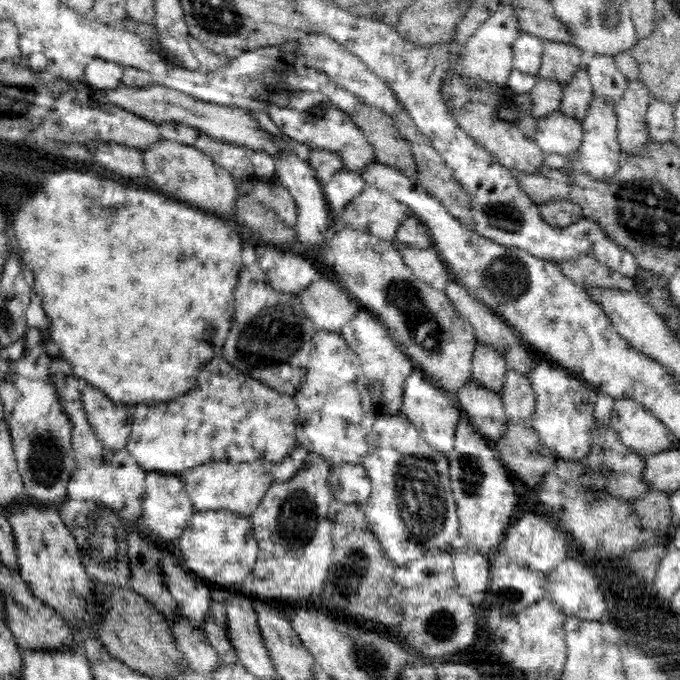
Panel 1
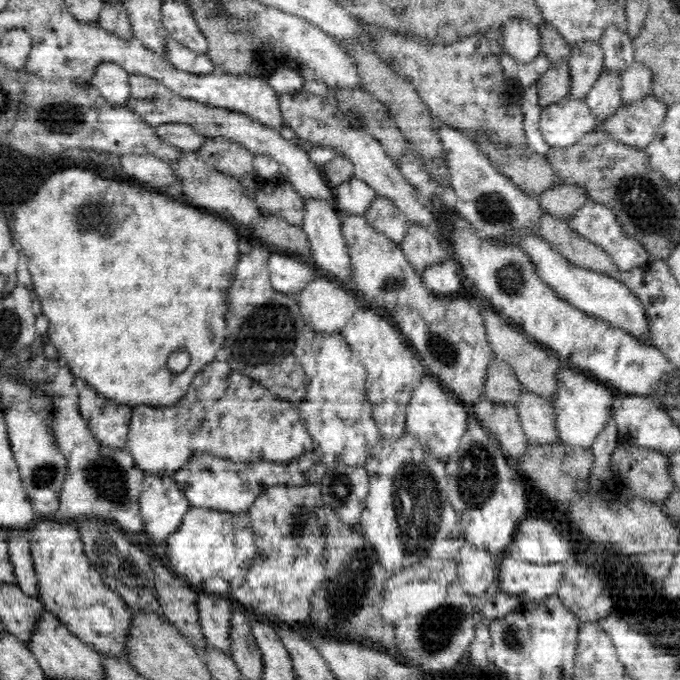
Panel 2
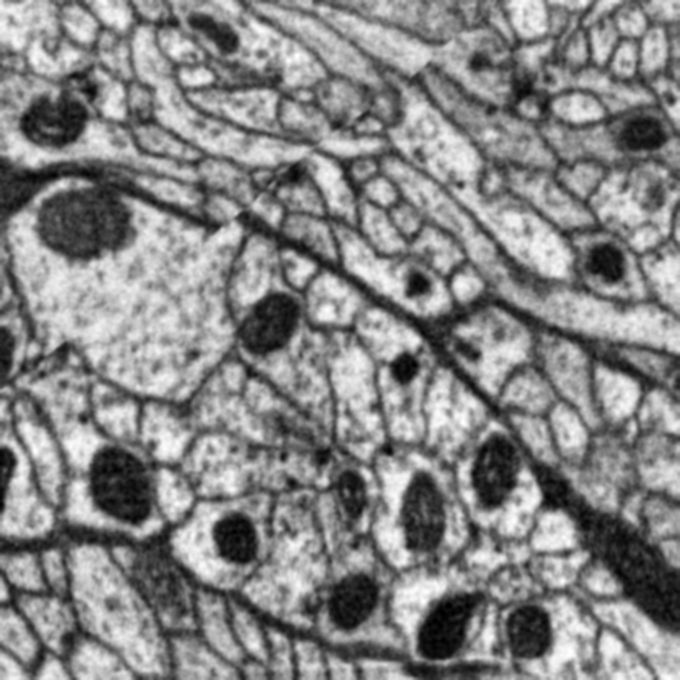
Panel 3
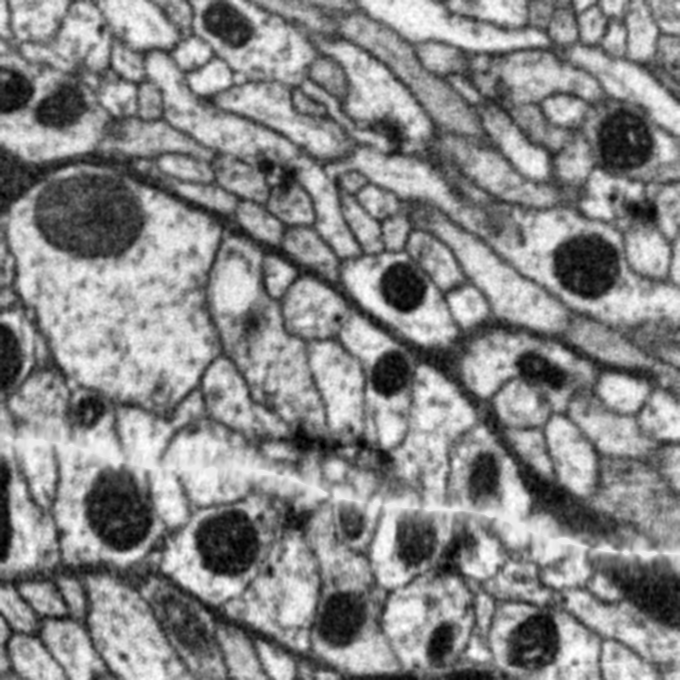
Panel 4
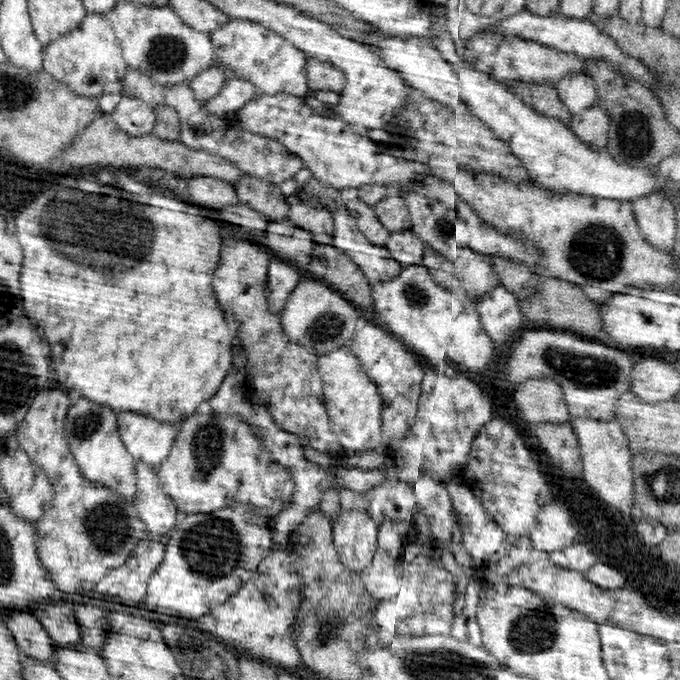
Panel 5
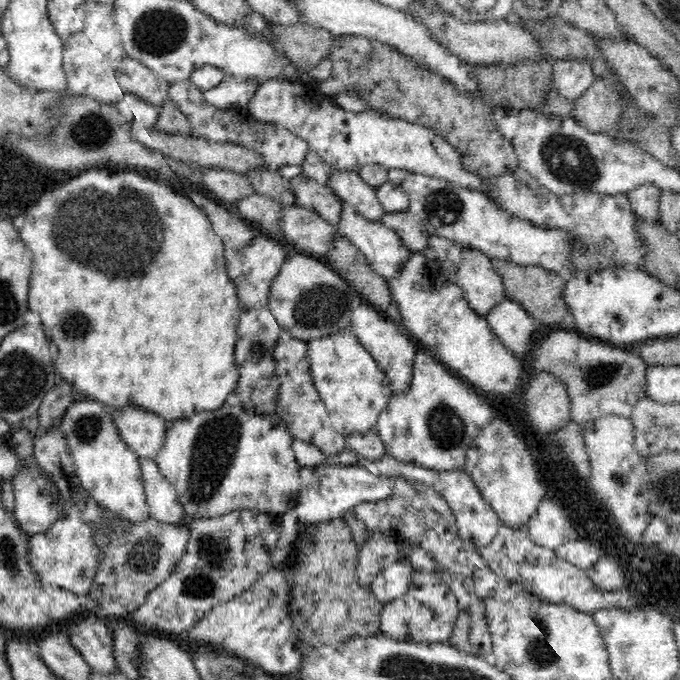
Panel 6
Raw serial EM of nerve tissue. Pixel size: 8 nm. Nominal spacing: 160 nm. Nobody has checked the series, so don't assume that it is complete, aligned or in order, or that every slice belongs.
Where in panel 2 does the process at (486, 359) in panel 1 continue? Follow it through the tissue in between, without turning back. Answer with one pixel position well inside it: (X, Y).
(502, 385)

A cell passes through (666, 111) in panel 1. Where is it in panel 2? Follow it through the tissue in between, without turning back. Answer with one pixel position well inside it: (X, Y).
(636, 125)

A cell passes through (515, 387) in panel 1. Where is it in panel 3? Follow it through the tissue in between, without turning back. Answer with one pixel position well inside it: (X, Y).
(572, 435)

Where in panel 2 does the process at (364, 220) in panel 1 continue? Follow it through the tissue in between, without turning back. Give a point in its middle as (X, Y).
(383, 215)

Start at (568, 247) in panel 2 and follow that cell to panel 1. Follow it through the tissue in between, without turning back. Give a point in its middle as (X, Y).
(586, 272)

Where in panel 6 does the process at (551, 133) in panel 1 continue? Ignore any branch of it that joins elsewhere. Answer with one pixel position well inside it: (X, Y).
(571, 78)

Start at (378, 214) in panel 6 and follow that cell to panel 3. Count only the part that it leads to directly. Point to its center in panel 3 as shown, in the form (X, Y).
(375, 224)

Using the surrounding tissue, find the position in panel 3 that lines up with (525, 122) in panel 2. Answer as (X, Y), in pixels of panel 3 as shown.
(536, 114)

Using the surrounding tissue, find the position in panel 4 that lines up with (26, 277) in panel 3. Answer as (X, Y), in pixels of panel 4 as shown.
(29, 268)

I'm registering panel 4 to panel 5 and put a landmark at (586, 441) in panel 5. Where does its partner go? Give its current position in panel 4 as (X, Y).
(577, 449)

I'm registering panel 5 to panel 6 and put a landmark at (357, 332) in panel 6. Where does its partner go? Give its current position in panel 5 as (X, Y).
(363, 350)

